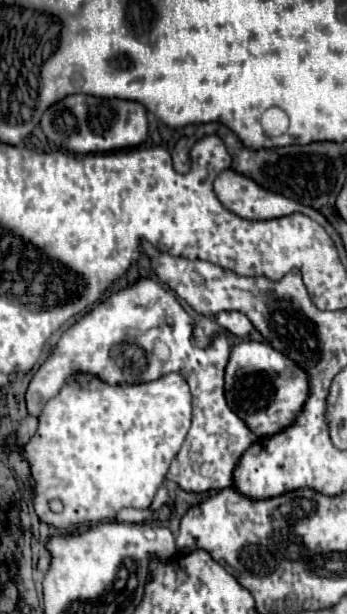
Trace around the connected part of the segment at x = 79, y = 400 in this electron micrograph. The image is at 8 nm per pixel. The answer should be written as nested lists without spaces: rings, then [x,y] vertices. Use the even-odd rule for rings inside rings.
[[[167,374],[155,382],[135,386],[109,386],[99,378],[93,378],[87,386],[63,386],[63,390],[45,404],[39,416],[39,430],[25,446],[25,454],[37,480],[37,516],[47,524],[67,528],[71,524],[115,520],[121,508],[149,508],[159,484],[165,480],[165,474],[183,444],[189,424],[191,394],[181,374]],[[51,498],[59,498],[63,502],[65,508],[61,514],[51,512]]]

